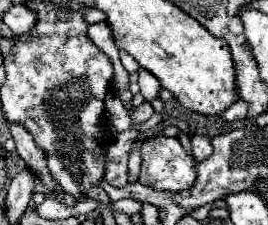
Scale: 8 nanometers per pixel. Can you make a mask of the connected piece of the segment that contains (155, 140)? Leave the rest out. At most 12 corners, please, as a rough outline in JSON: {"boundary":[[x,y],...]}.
{"boundary":[[177,137],[141,147],[139,181],[179,193],[197,179],[197,161]]}

